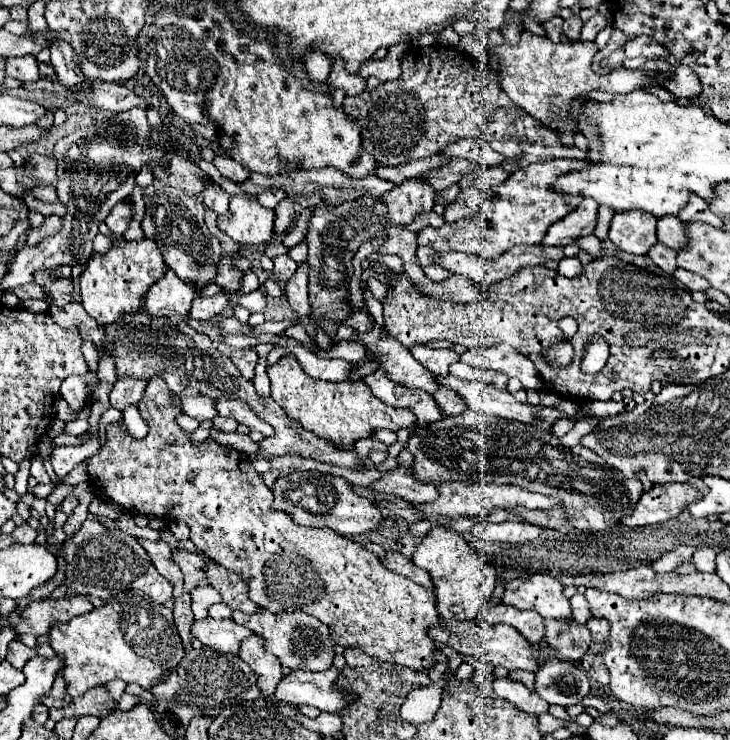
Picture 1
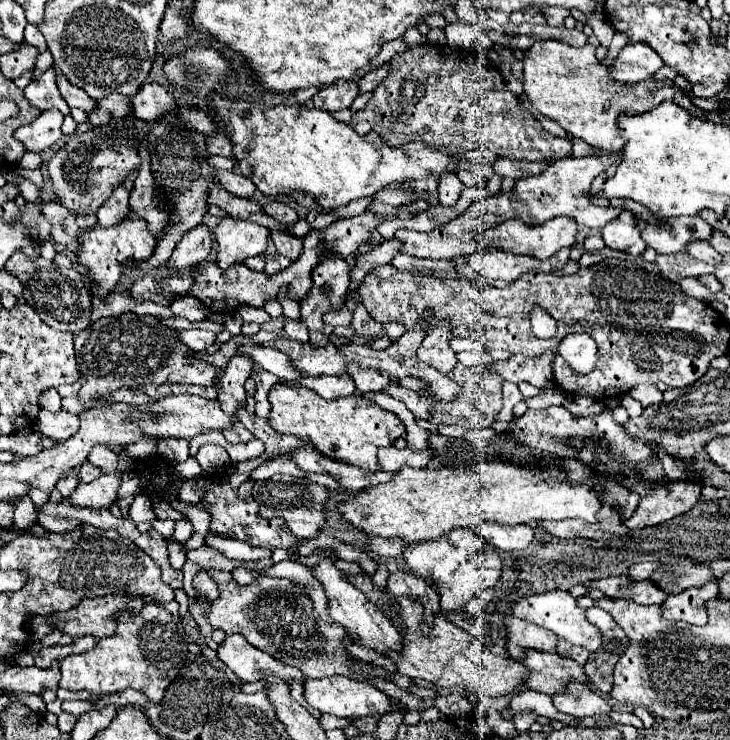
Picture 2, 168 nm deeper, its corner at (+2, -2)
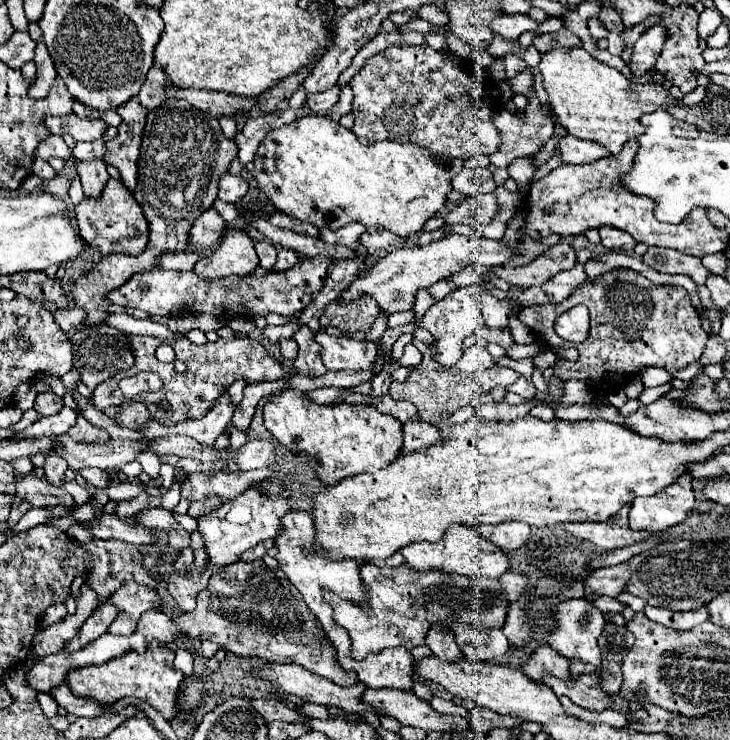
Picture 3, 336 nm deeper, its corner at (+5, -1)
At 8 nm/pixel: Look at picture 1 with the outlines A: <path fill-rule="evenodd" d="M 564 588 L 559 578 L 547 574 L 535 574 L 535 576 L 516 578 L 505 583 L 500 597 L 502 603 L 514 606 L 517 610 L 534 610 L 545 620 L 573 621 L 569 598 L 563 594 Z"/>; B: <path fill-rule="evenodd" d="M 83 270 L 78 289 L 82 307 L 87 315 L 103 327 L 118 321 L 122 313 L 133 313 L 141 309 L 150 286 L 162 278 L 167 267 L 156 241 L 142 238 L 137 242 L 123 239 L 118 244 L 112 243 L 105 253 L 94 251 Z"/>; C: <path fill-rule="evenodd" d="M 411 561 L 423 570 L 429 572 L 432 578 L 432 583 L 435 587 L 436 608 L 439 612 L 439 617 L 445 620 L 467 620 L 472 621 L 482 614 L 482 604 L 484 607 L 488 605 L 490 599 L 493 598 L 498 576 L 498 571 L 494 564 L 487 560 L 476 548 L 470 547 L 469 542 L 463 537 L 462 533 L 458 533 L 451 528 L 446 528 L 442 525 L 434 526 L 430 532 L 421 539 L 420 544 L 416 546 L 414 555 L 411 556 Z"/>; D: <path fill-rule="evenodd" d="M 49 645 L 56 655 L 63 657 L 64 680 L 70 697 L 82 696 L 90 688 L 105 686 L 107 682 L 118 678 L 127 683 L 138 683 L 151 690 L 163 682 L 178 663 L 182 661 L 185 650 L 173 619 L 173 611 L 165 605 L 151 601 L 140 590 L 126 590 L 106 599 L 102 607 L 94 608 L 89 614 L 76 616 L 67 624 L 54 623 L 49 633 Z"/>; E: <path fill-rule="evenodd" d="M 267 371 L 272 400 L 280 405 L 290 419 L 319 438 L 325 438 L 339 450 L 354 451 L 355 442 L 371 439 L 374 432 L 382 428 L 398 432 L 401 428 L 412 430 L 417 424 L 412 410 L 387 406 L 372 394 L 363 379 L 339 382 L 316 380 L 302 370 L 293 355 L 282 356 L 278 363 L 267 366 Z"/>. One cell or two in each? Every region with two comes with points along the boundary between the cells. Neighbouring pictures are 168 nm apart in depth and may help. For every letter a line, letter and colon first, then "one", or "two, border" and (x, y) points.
A: one
B: one
C: one
D: one
E: one

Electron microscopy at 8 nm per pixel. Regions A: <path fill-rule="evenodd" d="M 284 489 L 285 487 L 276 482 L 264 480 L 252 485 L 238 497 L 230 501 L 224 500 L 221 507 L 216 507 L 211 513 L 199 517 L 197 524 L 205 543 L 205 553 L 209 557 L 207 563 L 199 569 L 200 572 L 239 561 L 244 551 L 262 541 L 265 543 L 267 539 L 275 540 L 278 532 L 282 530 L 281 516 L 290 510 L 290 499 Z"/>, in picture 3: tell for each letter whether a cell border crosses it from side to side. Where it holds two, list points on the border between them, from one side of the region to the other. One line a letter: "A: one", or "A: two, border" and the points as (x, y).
A: one

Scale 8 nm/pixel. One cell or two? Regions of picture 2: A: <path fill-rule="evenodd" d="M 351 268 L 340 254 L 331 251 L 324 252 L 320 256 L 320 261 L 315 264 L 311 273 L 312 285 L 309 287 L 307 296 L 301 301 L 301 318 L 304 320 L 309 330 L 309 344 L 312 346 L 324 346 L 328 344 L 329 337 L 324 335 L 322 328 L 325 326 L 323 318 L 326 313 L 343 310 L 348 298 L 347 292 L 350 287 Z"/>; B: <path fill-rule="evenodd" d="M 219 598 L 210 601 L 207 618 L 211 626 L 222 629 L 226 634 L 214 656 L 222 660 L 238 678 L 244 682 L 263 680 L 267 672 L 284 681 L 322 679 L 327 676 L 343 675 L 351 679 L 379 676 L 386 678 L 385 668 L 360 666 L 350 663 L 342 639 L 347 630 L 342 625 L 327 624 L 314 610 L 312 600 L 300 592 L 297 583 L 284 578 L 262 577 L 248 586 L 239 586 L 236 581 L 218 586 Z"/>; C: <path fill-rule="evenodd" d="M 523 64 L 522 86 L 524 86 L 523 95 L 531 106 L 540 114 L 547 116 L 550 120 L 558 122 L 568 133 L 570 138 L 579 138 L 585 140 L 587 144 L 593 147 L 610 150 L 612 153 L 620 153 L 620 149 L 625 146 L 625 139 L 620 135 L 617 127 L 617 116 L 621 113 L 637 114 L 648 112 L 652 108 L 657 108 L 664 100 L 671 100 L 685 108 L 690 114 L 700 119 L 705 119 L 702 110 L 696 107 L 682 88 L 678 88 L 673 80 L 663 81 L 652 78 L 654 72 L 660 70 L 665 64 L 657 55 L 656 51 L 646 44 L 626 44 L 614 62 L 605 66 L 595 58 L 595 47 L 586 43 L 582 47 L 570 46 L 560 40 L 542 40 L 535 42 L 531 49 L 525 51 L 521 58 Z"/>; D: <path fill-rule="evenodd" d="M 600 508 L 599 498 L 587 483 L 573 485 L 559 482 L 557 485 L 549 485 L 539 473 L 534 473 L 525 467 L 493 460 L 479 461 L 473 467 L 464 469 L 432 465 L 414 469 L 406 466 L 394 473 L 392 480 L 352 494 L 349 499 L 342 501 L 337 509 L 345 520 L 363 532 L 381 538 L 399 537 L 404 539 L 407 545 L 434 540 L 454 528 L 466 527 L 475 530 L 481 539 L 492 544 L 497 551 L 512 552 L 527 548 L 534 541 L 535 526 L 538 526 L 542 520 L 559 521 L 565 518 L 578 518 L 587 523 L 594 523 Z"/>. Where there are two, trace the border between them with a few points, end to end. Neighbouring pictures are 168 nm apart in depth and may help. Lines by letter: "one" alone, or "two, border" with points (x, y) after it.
A: one
B: two, border (226, 635), (240, 633), (260, 650), (265, 651), (287, 665), (295, 667), (307, 678)
C: two, border (606, 66), (607, 74), (621, 82), (635, 82), (650, 77)
D: two, border (534, 526), (529, 523), (506, 524), (488, 520), (480, 523), (475, 529)

